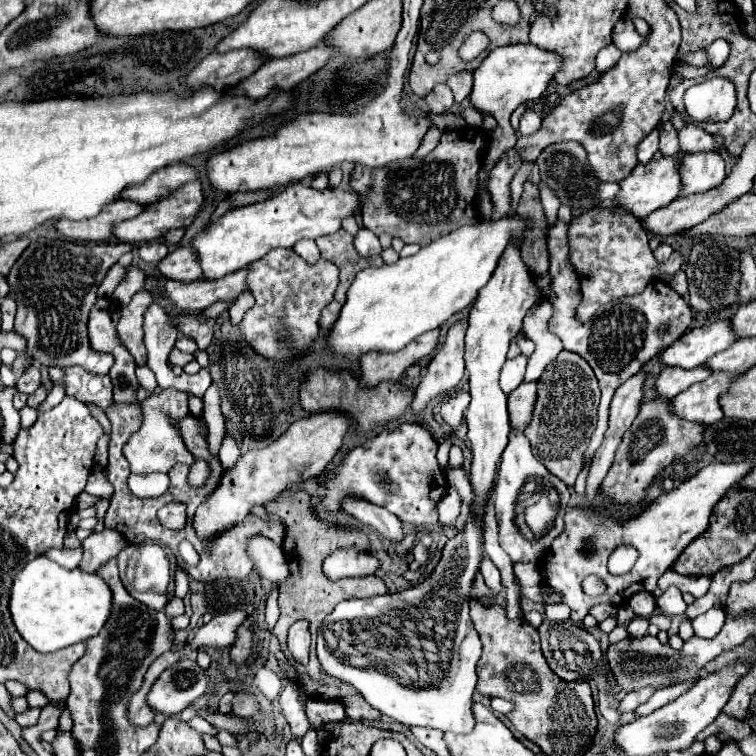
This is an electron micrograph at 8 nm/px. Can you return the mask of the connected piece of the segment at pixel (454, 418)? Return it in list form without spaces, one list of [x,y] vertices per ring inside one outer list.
[[[460,391],[458,395],[448,397],[446,398],[446,401],[442,403],[442,409],[440,409],[442,419],[450,425],[452,431],[456,431],[458,425],[462,423],[462,419],[464,419],[464,411],[466,411],[468,403],[470,403],[470,395],[468,395],[466,391]]]

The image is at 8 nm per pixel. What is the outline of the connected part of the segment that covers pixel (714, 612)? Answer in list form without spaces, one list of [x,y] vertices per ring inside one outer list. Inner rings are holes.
[[[710,609],[702,613],[700,617],[692,619],[692,629],[694,635],[698,637],[715,637],[722,629],[726,619],[726,613],[723,609]]]

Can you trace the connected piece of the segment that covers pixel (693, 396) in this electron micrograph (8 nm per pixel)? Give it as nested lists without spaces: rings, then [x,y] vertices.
[[[712,373],[706,381],[696,383],[670,399],[670,413],[700,425],[712,425],[720,421],[722,409],[718,405],[718,397],[730,387],[732,379],[734,375],[730,373]]]

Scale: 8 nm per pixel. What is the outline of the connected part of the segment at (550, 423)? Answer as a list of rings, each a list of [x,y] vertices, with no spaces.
[[[562,351],[538,379],[538,397],[534,403],[534,413],[526,425],[526,437],[532,443],[536,459],[546,465],[546,469],[562,479],[566,485],[574,485],[578,473],[584,465],[584,451],[596,429],[600,405],[600,389],[592,367],[576,353]]]

